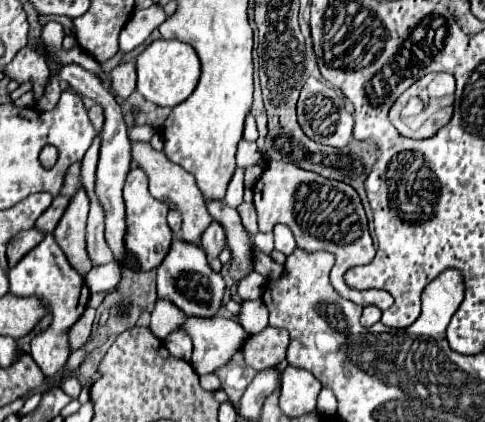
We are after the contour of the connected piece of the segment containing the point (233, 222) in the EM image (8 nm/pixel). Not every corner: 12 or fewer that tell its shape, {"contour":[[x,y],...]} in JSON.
{"contour":[[207,201],[231,249],[227,273],[239,283],[253,271],[253,239],[237,209]]}

